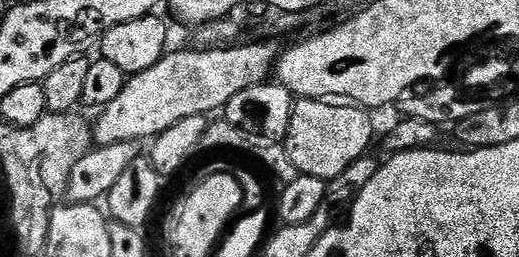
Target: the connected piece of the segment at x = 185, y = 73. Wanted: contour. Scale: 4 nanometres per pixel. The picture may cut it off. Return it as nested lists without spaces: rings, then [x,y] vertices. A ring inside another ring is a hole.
[[[252,41],[253,43],[238,42],[236,45],[217,45],[212,49],[193,49],[197,51],[173,51],[170,50],[151,69],[143,73],[126,78],[123,93],[111,101],[100,112],[101,115],[91,127],[91,139],[98,147],[103,145],[115,145],[116,143],[137,143],[146,139],[152,141],[161,135],[175,121],[183,121],[183,117],[195,117],[196,115],[212,116],[212,111],[220,112],[235,97],[235,93],[243,93],[243,89],[258,87],[266,82],[274,70],[279,58],[279,47],[273,41]]]

